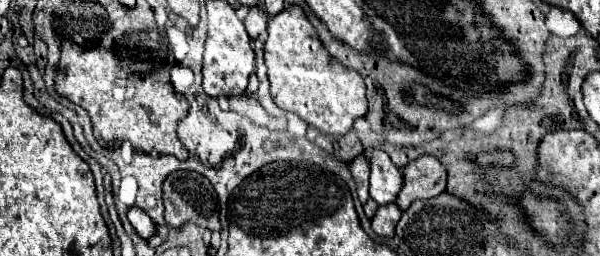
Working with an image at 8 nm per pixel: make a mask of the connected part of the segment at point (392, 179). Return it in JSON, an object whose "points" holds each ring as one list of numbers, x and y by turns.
{"points":[[377,148,367,150,367,160,371,168,371,188,369,188,371,198,377,204,395,202,395,196,403,184,401,170,391,162,391,158,383,150]]}

